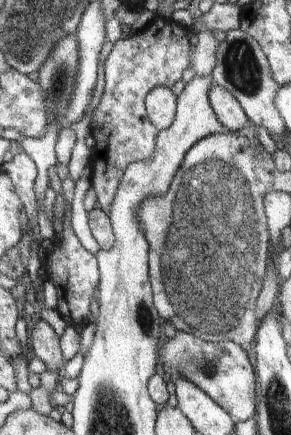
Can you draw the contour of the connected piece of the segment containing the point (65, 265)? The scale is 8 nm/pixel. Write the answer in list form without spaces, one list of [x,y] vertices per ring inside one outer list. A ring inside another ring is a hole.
[[[65,202],[64,222],[62,225],[62,237],[54,246],[45,261],[47,277],[56,286],[57,312],[68,324],[77,327],[85,327],[89,322],[92,308],[92,298],[97,295],[100,284],[100,271],[98,270],[97,256],[84,250],[82,244],[70,224],[71,204]]]

